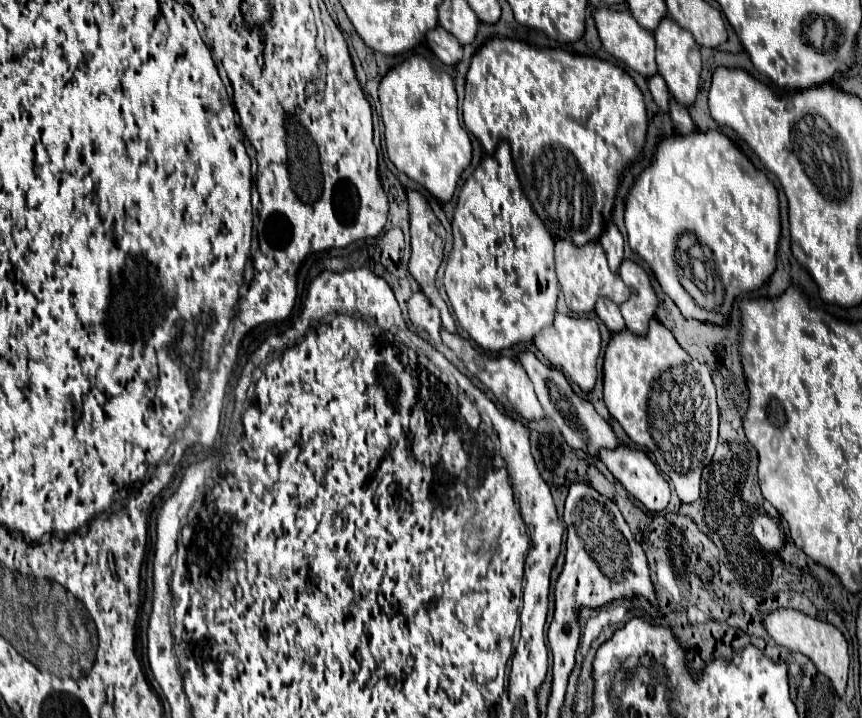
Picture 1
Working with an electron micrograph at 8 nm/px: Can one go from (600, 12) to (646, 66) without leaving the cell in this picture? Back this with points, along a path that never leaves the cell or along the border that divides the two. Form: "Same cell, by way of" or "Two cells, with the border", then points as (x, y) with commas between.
Same cell, by way of (622, 53)

